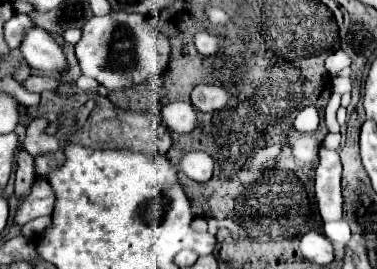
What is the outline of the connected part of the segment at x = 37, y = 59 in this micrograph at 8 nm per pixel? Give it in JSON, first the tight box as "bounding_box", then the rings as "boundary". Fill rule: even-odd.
{"bounding_box":[19,26,67,74],"boundary":[[[39,26],[27,28],[19,50],[25,62],[39,72],[45,72],[45,74],[61,72],[63,66],[67,66],[63,48]]]}

